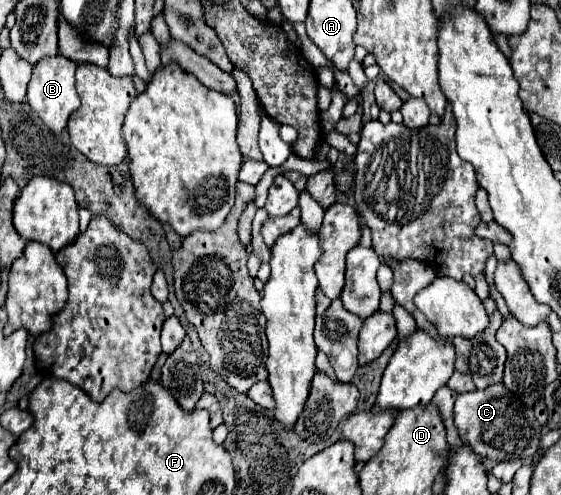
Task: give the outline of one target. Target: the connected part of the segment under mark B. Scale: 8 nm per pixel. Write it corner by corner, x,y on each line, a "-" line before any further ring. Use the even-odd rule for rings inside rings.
61,54
51,56
51,58
43,58
33,68
33,78
31,78
29,90
27,90
27,104
43,120
43,124
55,134
59,134
67,126
71,112
77,110
81,104
79,94
75,90
75,68
77,68
75,62
69,62

